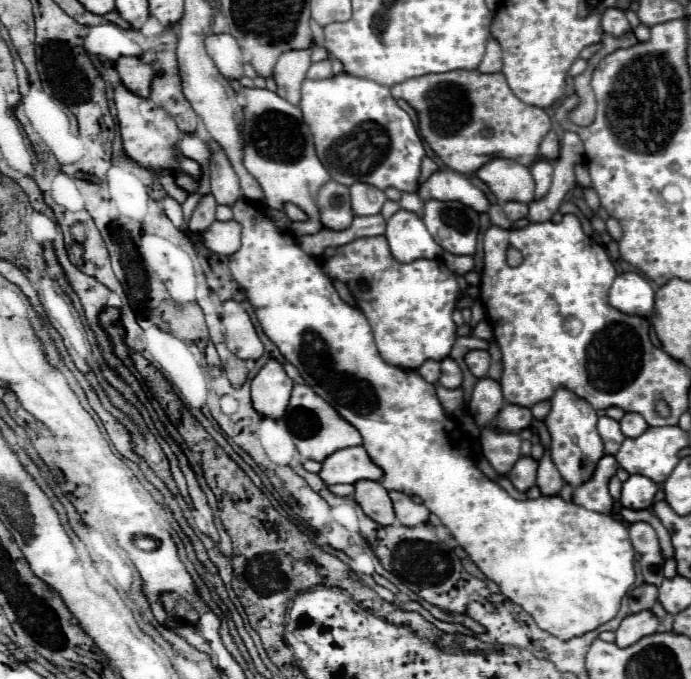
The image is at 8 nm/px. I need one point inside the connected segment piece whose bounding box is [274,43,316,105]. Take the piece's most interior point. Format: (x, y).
(290, 71)

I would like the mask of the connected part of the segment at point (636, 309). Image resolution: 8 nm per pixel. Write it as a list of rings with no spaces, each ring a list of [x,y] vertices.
[[[622,273],[610,287],[610,305],[626,315],[650,317],[654,307],[654,289],[640,273]]]

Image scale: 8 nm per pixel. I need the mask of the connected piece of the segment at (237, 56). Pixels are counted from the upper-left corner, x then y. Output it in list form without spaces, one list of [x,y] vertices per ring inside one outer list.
[[[208,35],[206,37],[206,51],[212,57],[214,65],[226,79],[240,79],[242,73],[242,51],[232,35]]]

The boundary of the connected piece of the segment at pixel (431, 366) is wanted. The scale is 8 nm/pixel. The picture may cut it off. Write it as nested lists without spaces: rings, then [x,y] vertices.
[[[426,361],[426,363],[420,365],[418,373],[420,373],[428,383],[434,383],[434,385],[436,385],[438,379],[440,379],[440,363],[438,363],[438,361]]]

